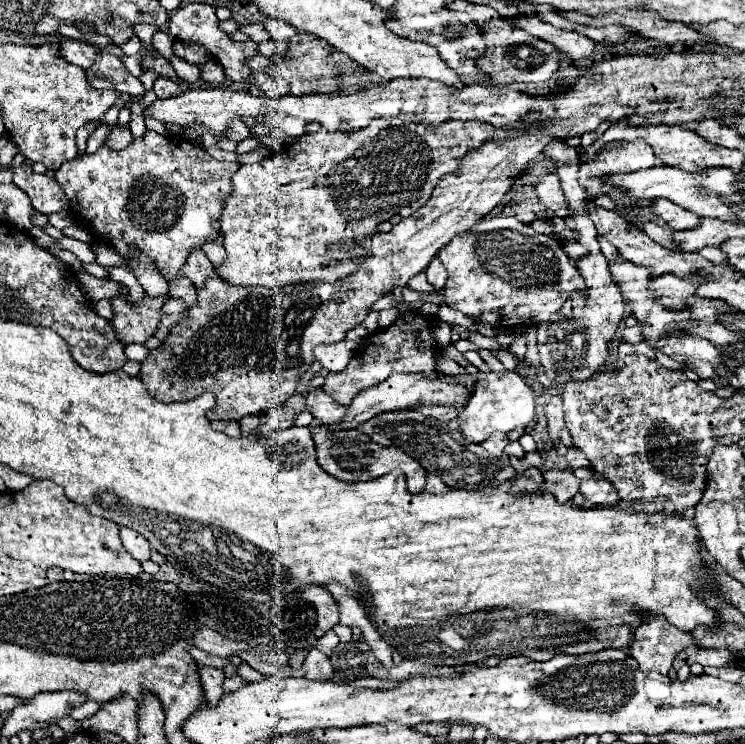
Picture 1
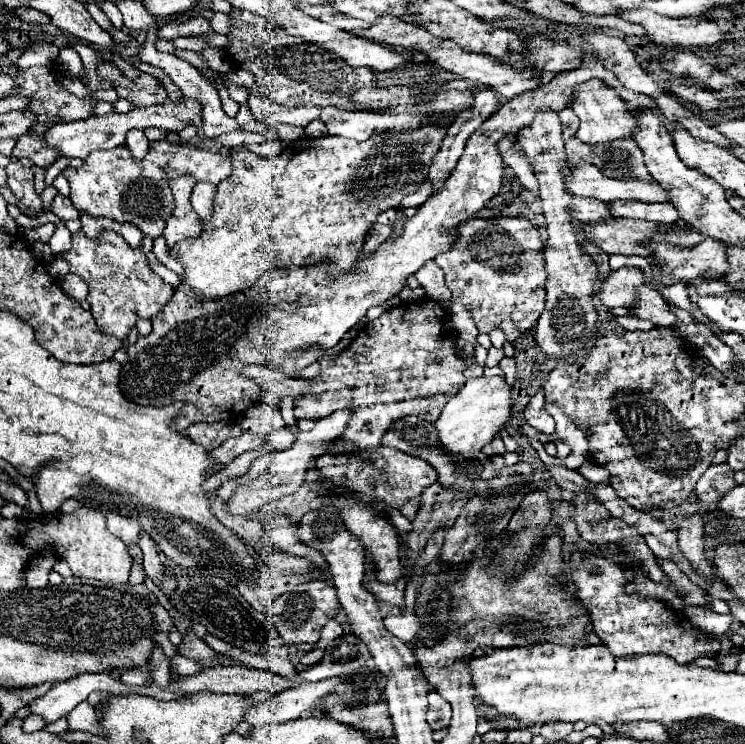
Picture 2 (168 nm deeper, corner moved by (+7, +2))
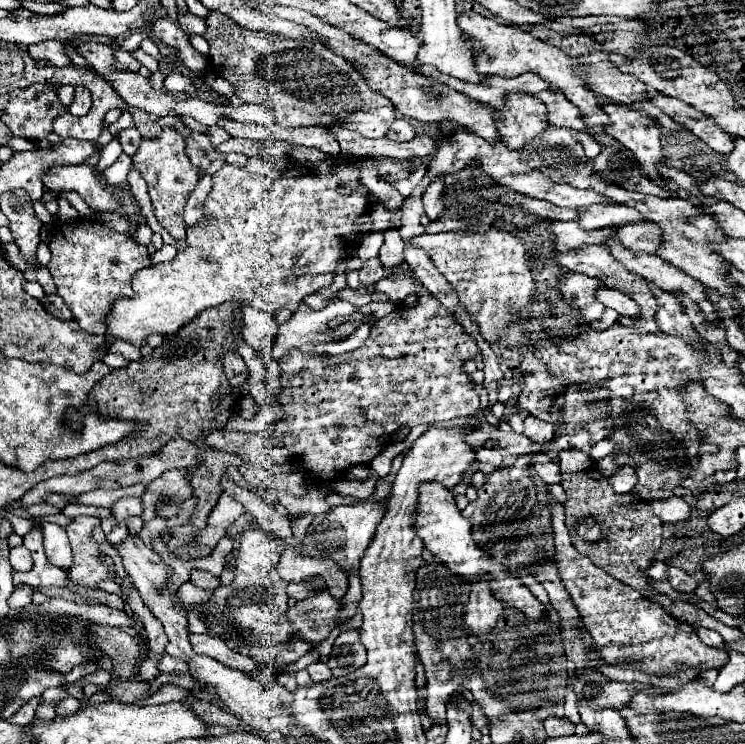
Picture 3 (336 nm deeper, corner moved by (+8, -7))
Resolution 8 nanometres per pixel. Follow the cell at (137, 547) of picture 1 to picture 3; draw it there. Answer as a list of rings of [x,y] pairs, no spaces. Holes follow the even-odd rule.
[[[123,497],[111,507],[111,517],[117,525],[125,525],[131,517],[139,517],[143,513],[143,503],[137,497]]]

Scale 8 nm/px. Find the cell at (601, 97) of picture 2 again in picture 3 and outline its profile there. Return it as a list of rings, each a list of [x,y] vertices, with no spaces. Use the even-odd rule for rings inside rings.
[[[463,13],[457,17],[457,23],[459,23],[459,29],[463,29],[465,33],[469,33],[469,37],[479,41],[477,49],[483,49],[473,57],[475,69],[479,75],[517,77],[523,73],[535,73],[541,79],[545,79],[551,87],[559,89],[581,111],[581,121],[587,125],[587,129],[591,129],[595,125],[605,127],[605,123],[609,123],[609,117],[605,115],[603,107],[599,105],[595,91],[587,85],[587,81],[581,73],[581,63],[575,61],[573,57],[565,55],[559,47],[549,45],[541,39],[535,39],[531,33],[521,31],[515,25],[501,25],[495,19],[483,17],[479,13]]]

